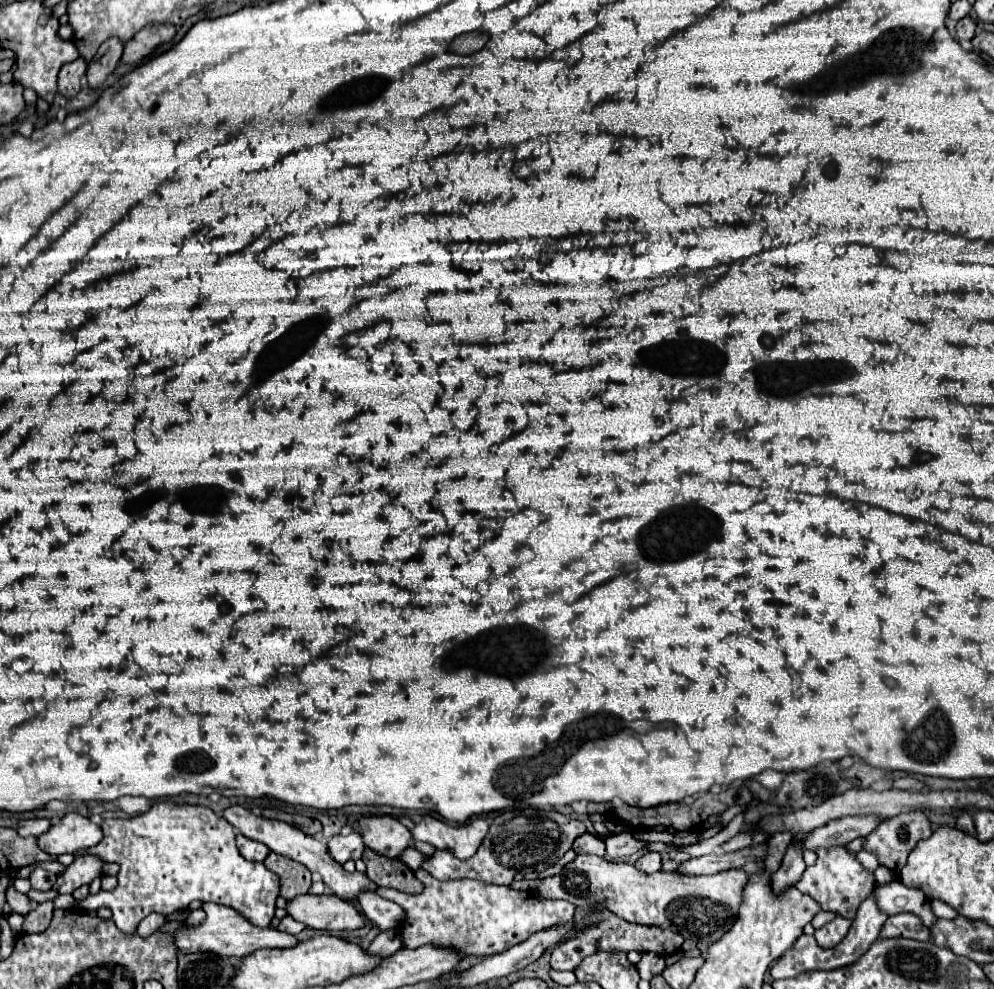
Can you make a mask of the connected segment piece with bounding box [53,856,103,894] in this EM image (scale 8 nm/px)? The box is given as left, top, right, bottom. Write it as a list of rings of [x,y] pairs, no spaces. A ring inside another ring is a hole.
[[[79,856],[79,858],[75,858],[75,862],[71,866],[67,866],[65,874],[61,874],[57,878],[57,884],[53,886],[53,890],[57,888],[59,894],[71,894],[79,886],[91,884],[91,880],[101,876],[101,866],[103,866],[103,862],[99,858],[95,858],[95,856]]]

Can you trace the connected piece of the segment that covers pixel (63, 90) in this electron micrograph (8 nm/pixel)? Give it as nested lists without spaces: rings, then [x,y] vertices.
[[[77,58],[69,64],[61,66],[61,72],[58,74],[58,92],[65,98],[75,96],[81,90],[81,78],[87,72],[87,62],[83,58]]]

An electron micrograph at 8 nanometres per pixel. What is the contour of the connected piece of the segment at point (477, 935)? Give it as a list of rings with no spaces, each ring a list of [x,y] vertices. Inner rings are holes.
[[[423,868],[415,874],[425,884],[421,894],[403,894],[383,886],[375,890],[381,898],[391,900],[405,910],[405,920],[399,928],[403,948],[433,944],[439,948],[453,948],[461,954],[461,958],[491,956],[525,942],[535,932],[573,920],[575,906],[565,900],[543,898],[539,892],[517,892],[509,886],[487,886],[477,880],[441,882]]]

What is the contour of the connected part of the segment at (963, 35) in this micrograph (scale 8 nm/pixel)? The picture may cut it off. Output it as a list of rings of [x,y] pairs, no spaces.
[[[965,16],[963,20],[959,20],[957,22],[957,40],[971,40],[973,36],[975,36],[975,22],[973,22],[973,18],[969,18],[969,16]]]

